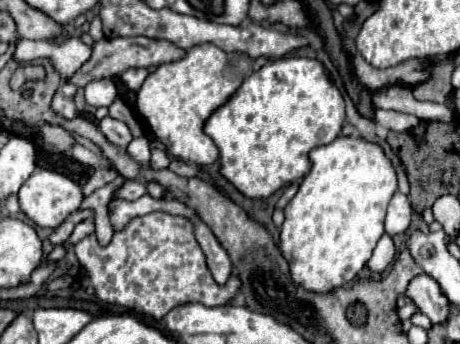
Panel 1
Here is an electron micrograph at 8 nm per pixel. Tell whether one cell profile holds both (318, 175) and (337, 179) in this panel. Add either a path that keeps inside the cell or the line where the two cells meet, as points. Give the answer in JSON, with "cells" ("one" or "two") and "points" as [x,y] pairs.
{"cells":"one","points":[[328,178]]}

